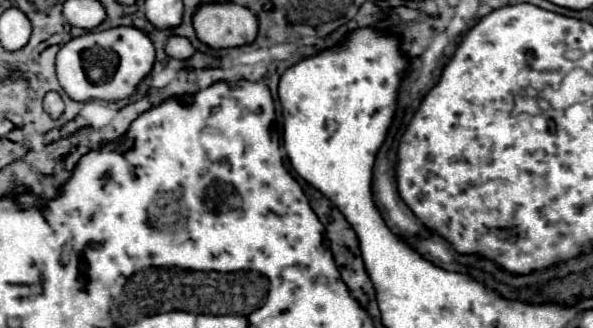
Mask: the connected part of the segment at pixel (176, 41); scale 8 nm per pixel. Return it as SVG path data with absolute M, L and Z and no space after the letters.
M171 37L169 41L167 41L167 45L165 45L165 53L169 55L169 57L175 57L175 59L191 59L193 57L193 53L195 53L195 49L193 49L193 45L185 39L185 37Z

